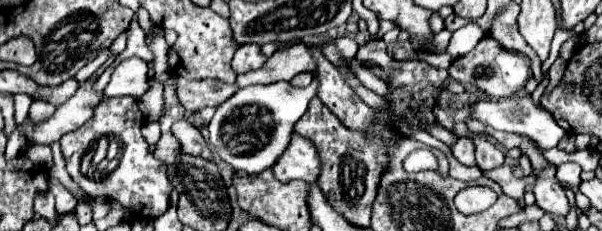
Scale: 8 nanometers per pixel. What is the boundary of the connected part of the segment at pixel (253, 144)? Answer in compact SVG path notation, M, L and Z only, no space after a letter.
M317 80L306 88L295 88L290 82L277 81L265 86L249 86L249 90L237 90L227 102L223 102L209 122L209 142L217 154L235 170L247 174L259 174L271 168L289 144L293 124L305 114L307 104L317 95Z

